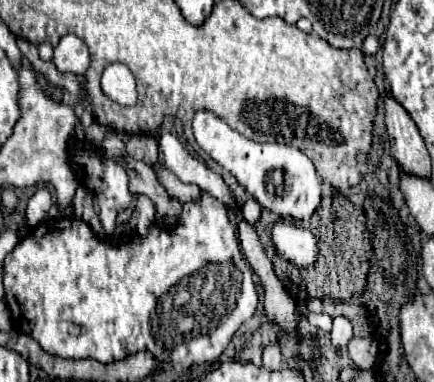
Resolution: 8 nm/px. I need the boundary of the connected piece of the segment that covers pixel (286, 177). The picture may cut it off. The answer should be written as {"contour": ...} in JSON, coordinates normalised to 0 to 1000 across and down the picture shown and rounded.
{"contour":[[[456,291],[447,301],[447,359],[456,380],[498,421],[507,427],[521,448],[530,448],[544,469],[548,484],[558,484],[604,542],[641,558],[645,568],[673,568],[673,573],[714,573],[728,542],[737,537],[737,469],[728,458],[728,442],[719,421],[682,385],[654,380],[654,374],[585,374],[553,353],[544,338],[530,338],[530,327],[507,312],[488,291]]]}

